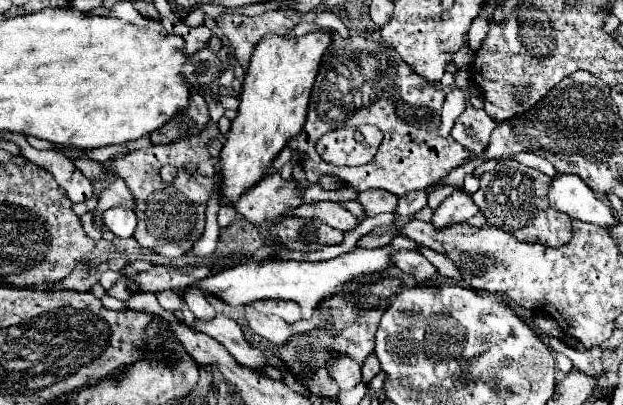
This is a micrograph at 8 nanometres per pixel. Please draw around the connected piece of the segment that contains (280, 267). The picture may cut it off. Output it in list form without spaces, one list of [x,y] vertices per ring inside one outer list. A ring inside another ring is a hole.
[[[396,236],[386,248],[366,250],[356,248],[352,252],[340,254],[338,258],[332,258],[328,262],[296,262],[296,260],[270,260],[270,262],[250,262],[250,264],[238,264],[232,268],[226,268],[214,276],[208,276],[204,280],[198,280],[190,284],[188,288],[196,288],[204,294],[212,294],[220,298],[222,302],[230,306],[246,306],[256,300],[266,298],[282,298],[282,300],[294,300],[302,306],[302,316],[312,318],[312,312],[318,308],[318,304],[324,298],[330,298],[342,290],[342,286],[362,274],[370,272],[384,272],[390,266],[390,254],[398,250],[416,250],[416,242],[408,236]]]

